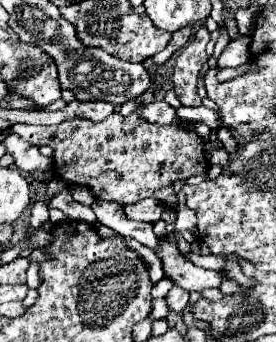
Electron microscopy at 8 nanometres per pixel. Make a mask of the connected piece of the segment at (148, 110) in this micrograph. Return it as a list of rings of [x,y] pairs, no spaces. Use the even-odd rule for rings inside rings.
[[[155,101],[155,103],[147,103],[147,105],[139,105],[137,111],[143,119],[157,123],[157,125],[169,125],[175,119],[175,109],[163,101]]]

